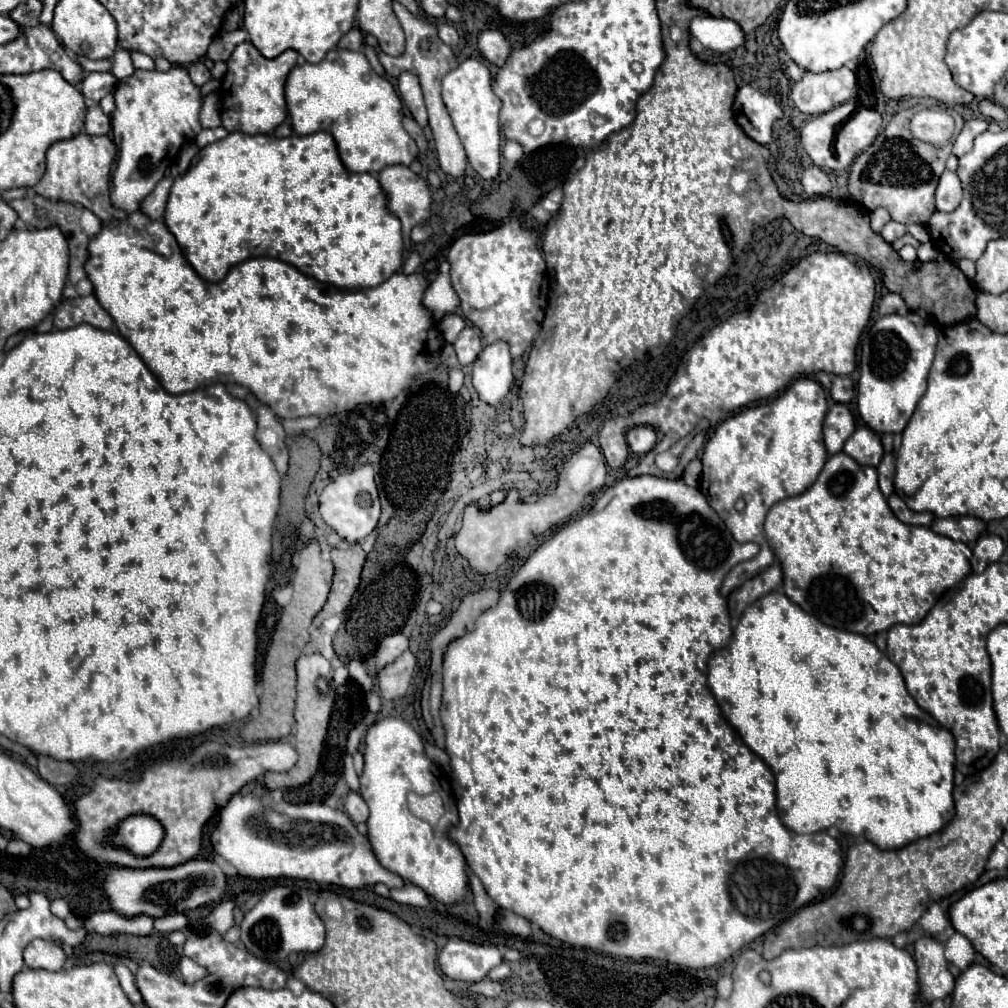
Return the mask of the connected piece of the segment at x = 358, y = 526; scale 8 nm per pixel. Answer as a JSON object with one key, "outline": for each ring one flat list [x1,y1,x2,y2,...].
{"outline":[[359,465,349,468,341,473,335,481,331,481,321,497,319,497,319,513,325,519,325,523,339,533,349,543,359,543,363,537,367,537,379,521,381,515,381,503,377,495,375,471,371,465]]}

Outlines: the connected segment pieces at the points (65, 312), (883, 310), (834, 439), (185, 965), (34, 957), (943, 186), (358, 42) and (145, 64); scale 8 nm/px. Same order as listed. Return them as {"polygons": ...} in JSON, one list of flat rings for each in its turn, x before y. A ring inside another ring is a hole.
{"polygons":[[[93,295,63,301,55,309,53,323,55,323,55,329,69,329,81,323,93,325,103,331,109,331,113,327,113,319,109,317,109,313,105,313,105,309,99,305,99,301]],[[887,293,879,301,879,315,889,315,889,313,897,313,897,315,907,315,909,313,905,301,897,293]],[[833,405,823,421,823,439,829,455,843,451,845,441,855,431,855,421,845,405]],[[183,957,183,959,181,959,179,969,181,969,181,975,183,975,185,983,189,983,189,985,193,985,193,983,197,983,197,981,201,981,201,979,207,977,207,969,201,967,201,965,197,965,197,963,195,963,193,959,189,959,189,957]],[[35,939,25,947,25,965,29,969,45,969,45,971,61,971,67,957,61,947,55,943]],[[945,171,941,175,935,191,936,210,945,213,955,211,957,205,961,203,961,195,963,195,963,189,961,189,961,181,959,181,957,173]],[[353,27,349,33,345,33,345,37,341,37,339,47,349,49,349,51,361,51,363,49,363,33]],[[129,51,129,55,131,55,131,59,133,59,135,69,153,69,153,67,155,67,155,65,153,65,153,59,151,59,149,55,141,53,141,51]]]}

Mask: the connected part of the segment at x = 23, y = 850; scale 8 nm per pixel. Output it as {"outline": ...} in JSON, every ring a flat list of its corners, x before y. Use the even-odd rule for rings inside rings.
{"outline":[[11,839,9,841,9,845,7,845,7,853,9,855,29,855,31,853,31,847,25,843,25,841,21,841,21,839]]}

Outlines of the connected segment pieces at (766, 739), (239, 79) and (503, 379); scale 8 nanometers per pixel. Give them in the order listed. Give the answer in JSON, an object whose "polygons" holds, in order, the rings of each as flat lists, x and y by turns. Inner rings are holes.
{"polygons":[[[773,591,757,599,753,605,749,605,743,615,739,617,739,623,733,631,733,639,725,649,719,649,713,653,709,661,709,673,707,683,711,693,715,695,723,715,727,721,737,729,743,743,753,749,773,771,775,775,775,791,777,791,777,815,781,823,795,831,795,833,817,833,825,831,829,827,837,827,843,833,849,835,861,835,879,849,901,849,909,843,915,843,923,837,929,837,937,831,941,831,951,819,953,819,953,767,955,767,955,741,949,729,931,723,933,719,913,701,909,695,903,675,897,669,895,663,887,659,885,653,877,649,873,641,869,641,863,635,833,629,829,625,823,625,813,615,805,613,799,605,793,605,785,593]],[[243,41,231,53,227,61,227,75,223,79,221,99,223,99,223,113,221,121,227,131,241,131,241,133,265,133,271,135,285,119,287,119,287,101,285,101,285,81,289,71,297,65,297,53,293,49,281,53,275,59,265,59,261,53,249,43]],[[495,341,485,345,473,363,473,387,479,399,489,405,499,405,513,385,509,343]]]}

